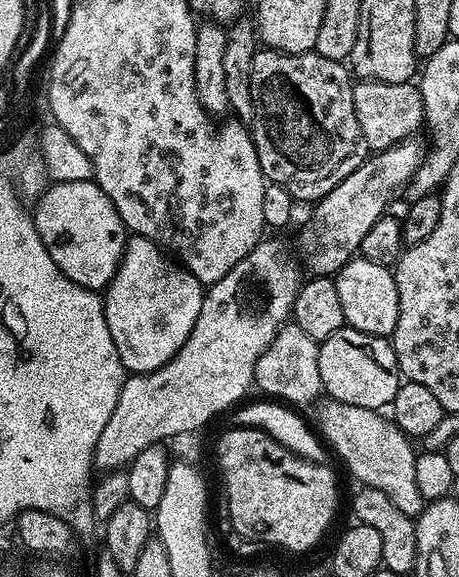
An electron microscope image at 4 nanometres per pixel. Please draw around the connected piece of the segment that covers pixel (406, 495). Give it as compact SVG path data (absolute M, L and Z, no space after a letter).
M332 398L320 401L318 406L318 433L328 447L331 445L335 449L336 456L347 465L348 472L359 484L385 492L385 496L389 496L405 516L418 518L425 503L417 484L417 450L411 447L412 439L378 410L357 408L357 404L341 404Z

